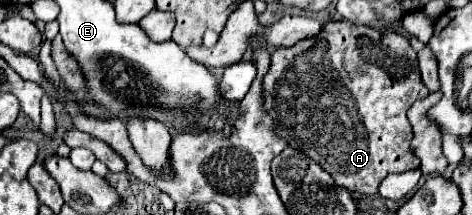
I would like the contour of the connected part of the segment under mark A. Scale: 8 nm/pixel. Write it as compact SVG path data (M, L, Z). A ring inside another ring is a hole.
M329 20L329 22L325 22L317 36L299 40L293 48L275 48L271 52L269 72L263 78L263 108L273 120L275 134L279 138L283 138L289 146L299 148L303 154L307 154L311 160L315 160L325 172L329 172L333 176L335 184L347 188L349 192L359 192L359 194L377 194L377 188L379 188L381 180L387 174L391 174L391 172L399 174L399 172L407 172L407 170L419 168L421 160L411 152L413 130L411 130L411 124L407 120L407 110L411 108L413 102L423 100L427 96L429 96L429 90L427 90L427 86L423 84L423 80L419 76L417 54L413 52L413 48L409 46L409 40L405 36L401 36L401 34L397 34L393 30L383 32L383 30L375 30L371 26L357 26L357 24L351 24L351 22L345 22L345 20ZM333 44L343 44L343 60L341 60L341 64L333 62Z

